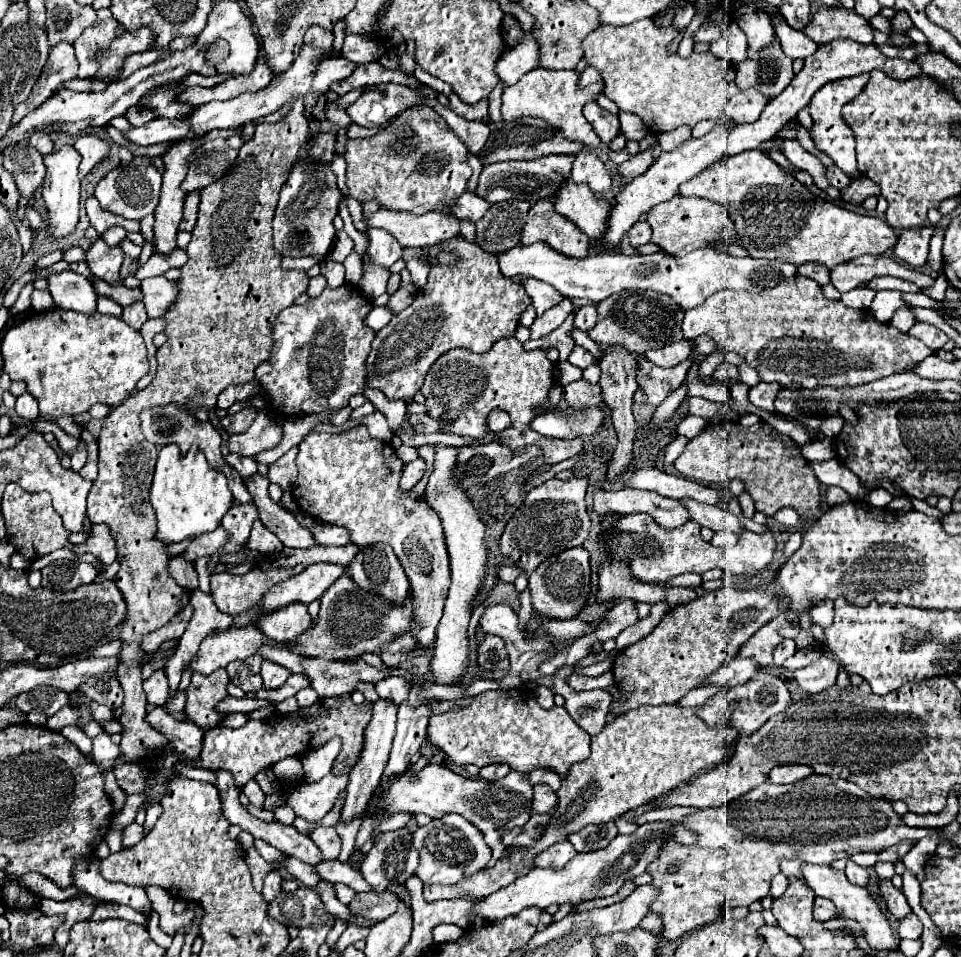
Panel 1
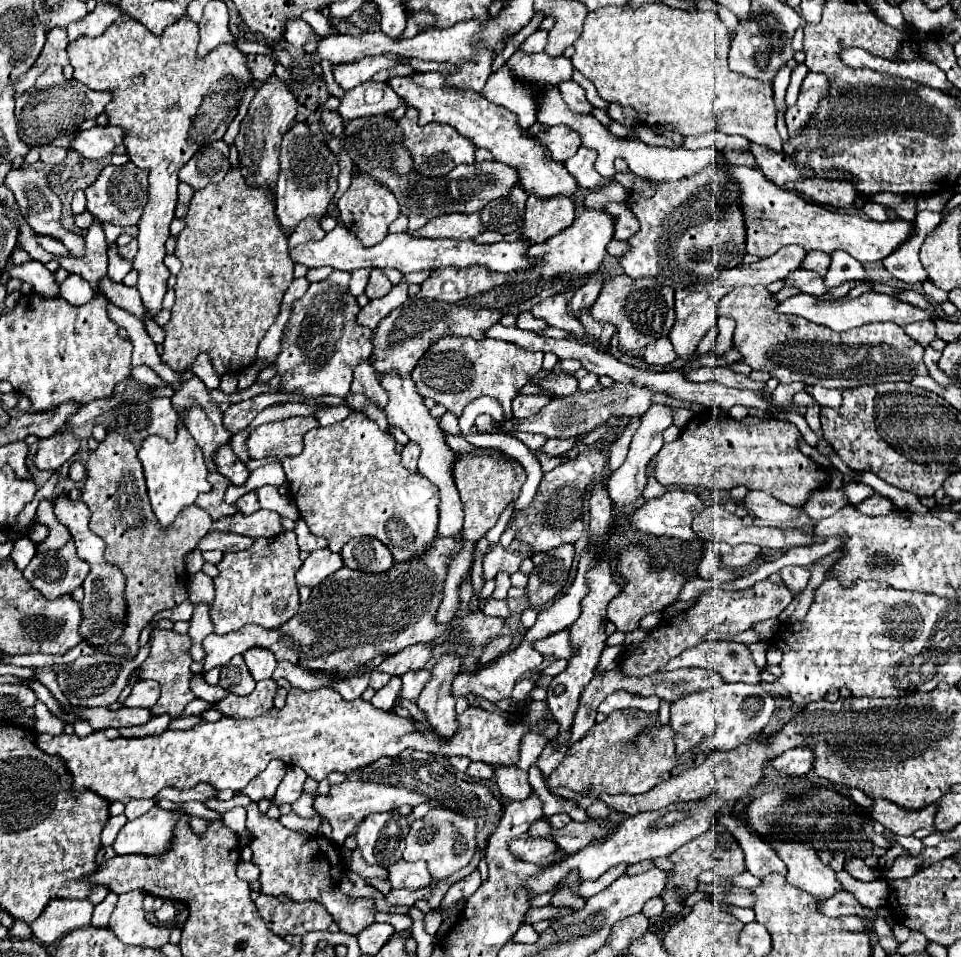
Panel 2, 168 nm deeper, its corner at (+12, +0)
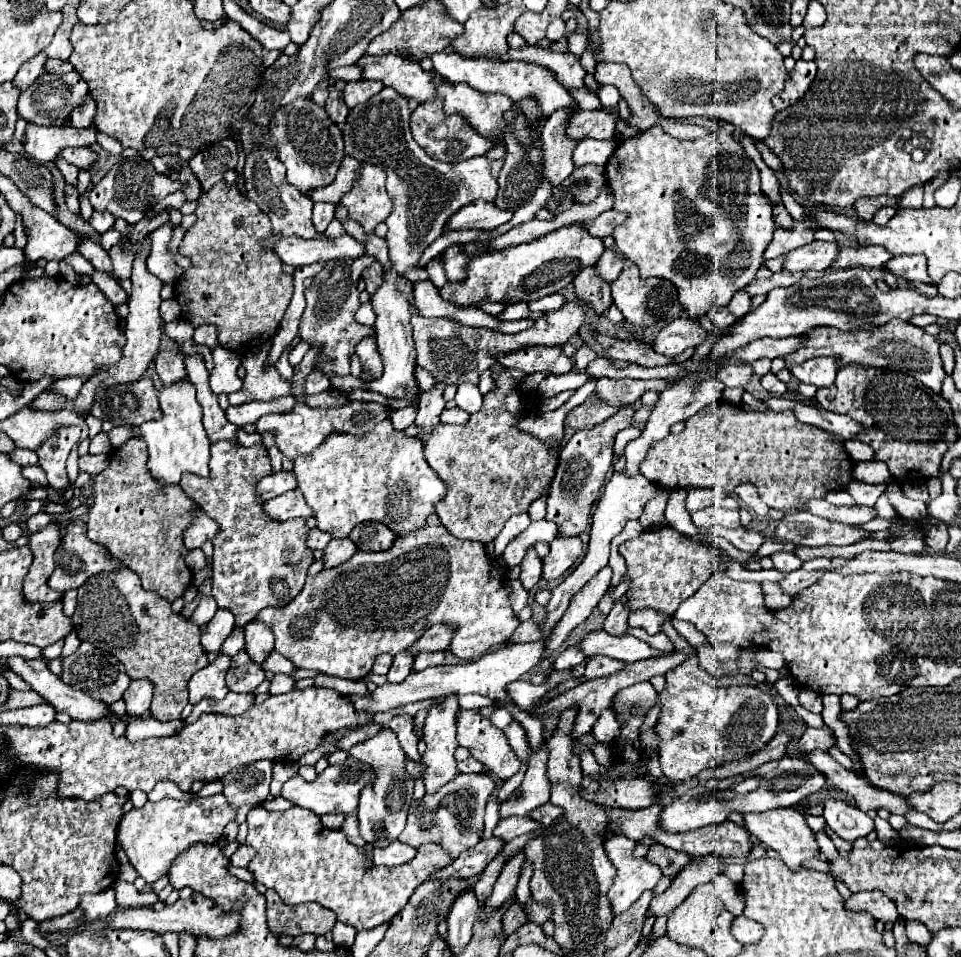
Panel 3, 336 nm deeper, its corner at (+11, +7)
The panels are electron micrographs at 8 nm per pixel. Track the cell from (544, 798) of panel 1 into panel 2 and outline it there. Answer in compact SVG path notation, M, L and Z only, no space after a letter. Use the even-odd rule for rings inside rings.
M515 765L495 767L495 775L497 775L497 785L501 795L505 795L509 801L523 801L523 797L529 797L533 793L527 773L519 771Z

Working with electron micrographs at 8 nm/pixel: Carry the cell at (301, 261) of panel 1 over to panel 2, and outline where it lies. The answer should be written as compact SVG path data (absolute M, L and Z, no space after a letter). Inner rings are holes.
M307 217L297 227L297 231L289 237L289 249L295 249L295 245L307 243L307 241L317 241L317 239L323 239L323 237L325 237L325 231L319 227L319 221L315 221L313 217Z

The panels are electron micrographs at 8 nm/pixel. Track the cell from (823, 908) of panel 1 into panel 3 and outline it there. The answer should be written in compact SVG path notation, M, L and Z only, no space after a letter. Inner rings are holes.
M878 890L876 892L858 892L858 894L852 894L848 900L846 900L846 908L852 910L852 912L870 912L876 920L880 922L896 922L900 916L898 916L898 910L896 910L896 904L886 898L884 894L880 894Z

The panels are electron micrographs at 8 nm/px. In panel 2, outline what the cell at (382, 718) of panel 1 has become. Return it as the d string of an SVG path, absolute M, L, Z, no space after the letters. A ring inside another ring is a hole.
M391 677L391 681L373 695L371 705L375 709L381 709L381 711L391 711L399 691L401 691L401 677Z

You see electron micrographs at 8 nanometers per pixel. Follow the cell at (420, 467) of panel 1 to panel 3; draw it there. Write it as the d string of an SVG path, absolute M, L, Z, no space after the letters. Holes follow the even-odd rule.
M436 380L436 384L432 386L432 390L428 390L428 392L422 392L420 394L420 408L418 408L418 418L416 418L416 426L420 426L420 428L424 428L426 430L426 434L422 434L422 436L418 436L422 442L430 436L430 432L438 426L438 416L440 416L440 412L444 410L444 406L446 406L446 400L444 400L444 388L446 388L446 384L444 382L440 382L440 380Z

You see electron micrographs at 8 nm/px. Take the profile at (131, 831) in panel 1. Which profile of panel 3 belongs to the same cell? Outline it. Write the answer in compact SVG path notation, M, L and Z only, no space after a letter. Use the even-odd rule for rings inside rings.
M214 794L208 798L194 800L174 800L162 798L160 802L146 802L142 808L132 808L124 814L118 828L118 842L122 844L130 864L138 874L154 884L168 872L174 858L194 844L216 844L224 826L236 818L236 808L232 808L224 794Z

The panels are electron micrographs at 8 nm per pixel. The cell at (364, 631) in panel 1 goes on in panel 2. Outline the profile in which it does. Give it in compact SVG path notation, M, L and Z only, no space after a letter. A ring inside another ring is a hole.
M435 537L431 549L423 557L415 557L405 563L395 563L391 571L371 575L341 567L319 583L311 597L301 603L297 615L279 629L263 629L259 625L245 625L239 631L217 635L211 633L203 639L203 673L225 665L233 655L245 653L251 647L269 649L277 661L285 659L305 669L315 671L339 671L345 673L355 665L363 665L381 653L397 653L407 645L425 643L431 639L445 641L451 627L461 627L461 633L453 637L455 643L469 647L483 647L497 637L503 629L503 619L487 617L479 611L469 613L467 603L471 599L471 583L461 585L461 609L449 625L437 625L433 621L441 603L443 581L447 573L447 559L459 549L455 539Z

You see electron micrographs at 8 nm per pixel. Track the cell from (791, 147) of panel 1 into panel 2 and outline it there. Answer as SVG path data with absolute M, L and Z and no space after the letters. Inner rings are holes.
M651 3L639 9L603 7L603 9L591 11L585 17L583 33L573 45L575 55L571 61L575 69L581 71L597 87L597 93L601 99L635 109L640 125L649 125L649 127L659 125L659 123L673 125L677 133L681 133L683 137L699 135L707 131L743 135L751 143L757 143L757 145L763 145L767 149L781 153L783 143L775 127L773 87L771 83L761 83L757 79L749 79L729 69L727 29L733 41L739 21L723 5L717 7L717 13L711 13L711 11L689 13L683 9L667 7L665 3Z

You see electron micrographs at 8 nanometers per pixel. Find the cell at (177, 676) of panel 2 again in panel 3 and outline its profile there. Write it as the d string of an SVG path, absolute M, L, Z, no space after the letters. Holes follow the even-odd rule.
M120 564L120 572L96 574L84 586L78 588L78 604L72 616L72 624L82 642L90 642L92 646L116 656L124 664L126 674L132 680L146 678L154 682L154 698L150 706L154 718L162 722L180 718L182 708L188 704L188 678L192 678L196 670L208 664L208 656L200 644L200 628L192 620L172 612L170 602L166 598L158 596L156 592L146 592L140 586L140 578L124 564Z

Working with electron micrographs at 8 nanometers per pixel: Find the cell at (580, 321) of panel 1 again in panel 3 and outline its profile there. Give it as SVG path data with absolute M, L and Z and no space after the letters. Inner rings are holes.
M606 248L604 254L600 256L600 260L596 262L598 274L600 274L606 282L614 282L614 280L620 276L620 272L622 272L624 266L626 266L624 256L618 254L618 252L612 250L612 248Z

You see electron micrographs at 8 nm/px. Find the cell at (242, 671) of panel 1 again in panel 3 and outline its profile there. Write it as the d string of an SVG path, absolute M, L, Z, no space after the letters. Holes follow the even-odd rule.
M242 650L232 658L232 666L226 674L226 684L232 692L254 692L264 682L264 670L250 660Z

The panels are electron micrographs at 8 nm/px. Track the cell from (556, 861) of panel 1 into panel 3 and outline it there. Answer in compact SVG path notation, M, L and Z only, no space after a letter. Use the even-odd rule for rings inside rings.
M500 818L494 828L494 836L502 836L504 840L514 840L516 836L540 830L540 824L532 818Z

